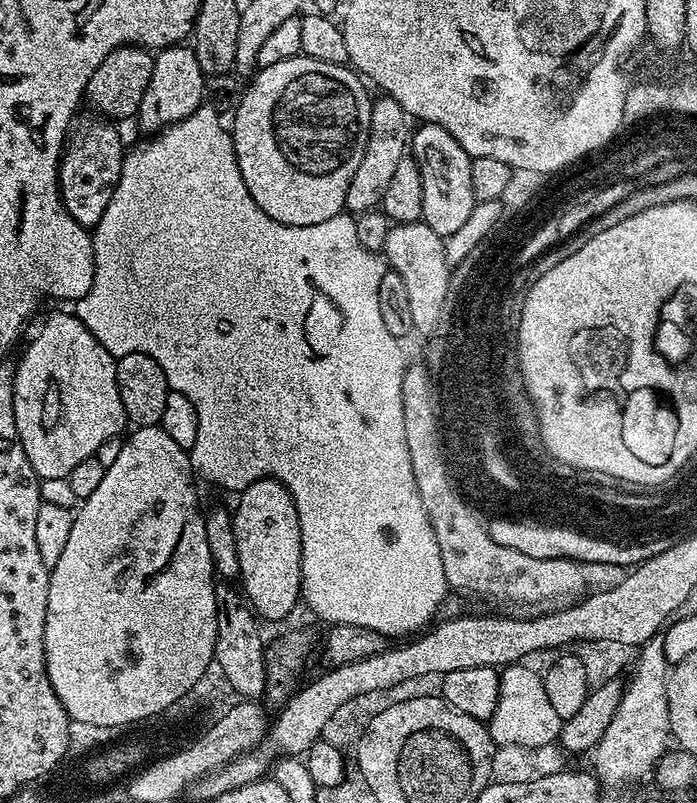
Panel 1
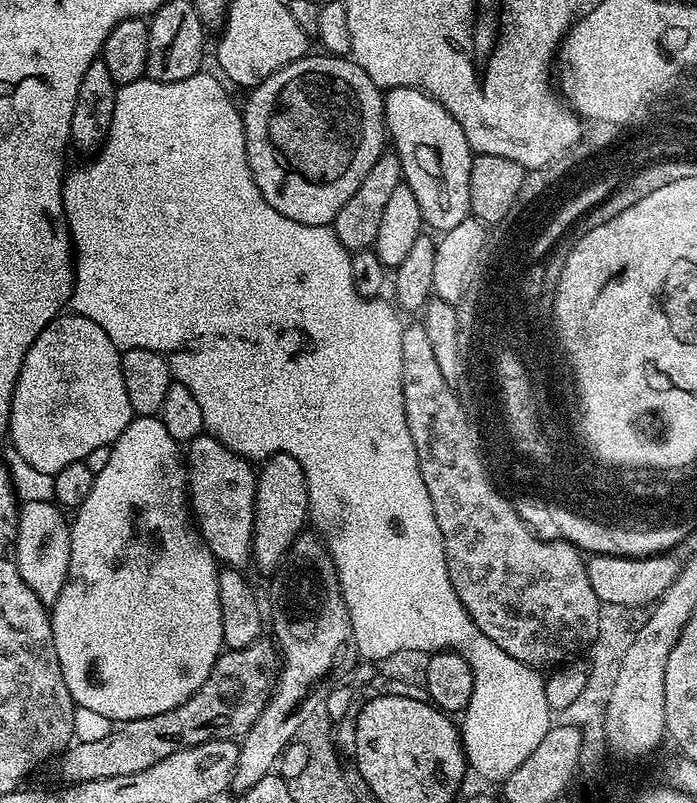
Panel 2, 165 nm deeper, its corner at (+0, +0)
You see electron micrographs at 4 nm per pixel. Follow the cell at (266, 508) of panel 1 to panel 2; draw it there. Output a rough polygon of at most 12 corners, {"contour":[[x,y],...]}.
{"contour":[[259,465],[252,560],[279,569],[309,519],[306,474]]}

